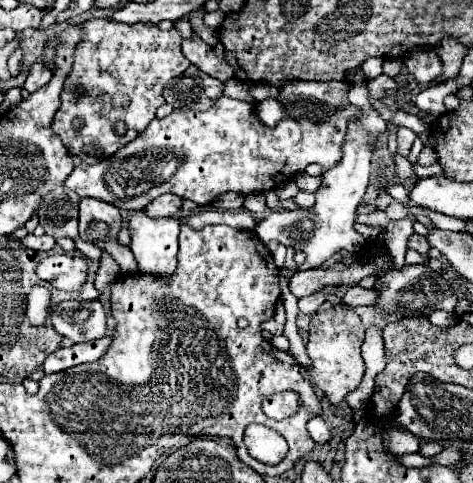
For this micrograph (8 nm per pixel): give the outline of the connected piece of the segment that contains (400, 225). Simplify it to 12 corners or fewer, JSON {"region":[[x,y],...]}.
{"region":[[409,218],[392,220],[386,226],[384,243],[395,258],[395,267],[378,276],[399,270],[405,264]]}

